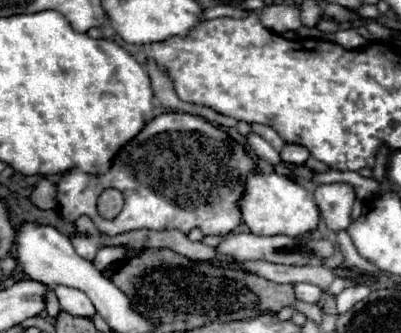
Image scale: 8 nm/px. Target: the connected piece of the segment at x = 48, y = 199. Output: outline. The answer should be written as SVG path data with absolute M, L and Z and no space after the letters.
M42 178L34 192L30 194L30 200L38 206L38 208L56 208L56 190L54 190L54 184L46 178Z

